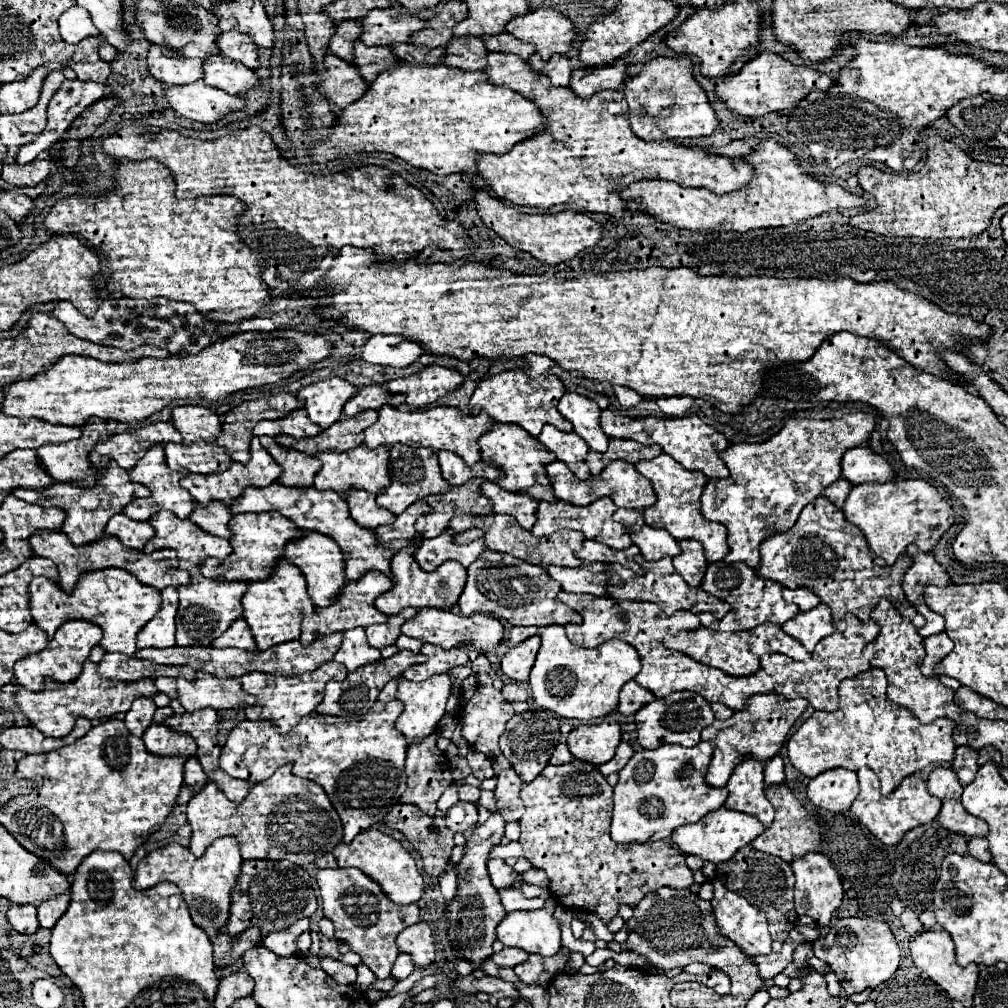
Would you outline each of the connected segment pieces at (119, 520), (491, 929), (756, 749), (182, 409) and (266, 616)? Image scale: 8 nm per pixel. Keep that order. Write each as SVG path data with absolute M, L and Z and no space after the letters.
M123 512L113 514L111 520L105 526L105 534L109 536L117 536L127 548L135 548L135 550L143 550L145 542L155 534L149 522L139 522L139 520L131 520L127 518Z
M493 812L491 818L477 826L473 830L473 834L467 838L465 842L465 854L459 862L459 892L455 896L455 900L451 902L451 906L445 910L447 916L447 924L449 924L449 940L451 946L457 950L459 958L465 958L469 962L475 964L475 968L479 968L479 964L491 956L491 944L495 942L495 924L499 924L499 920L507 914L501 906L499 894L493 888L489 876L487 876L487 854L489 850L499 844L499 840L503 838L503 828L505 828L505 820L501 818L501 812Z
M771 692L771 694L755 694L755 696L751 696L747 700L745 710L735 712L727 720L715 720L711 726L703 728L701 740L715 742L715 752L713 752L709 770L705 774L707 784L725 786L731 772L735 770L735 766L747 756L755 756L759 760L769 760L769 756L775 756L779 752L779 748L783 746L791 726L805 712L805 708L807 708L805 698L787 700L787 698L783 698L783 696L775 694L775 692Z
M175 406L171 412L171 424L185 438L181 444L173 444L173 442L163 444L167 464L171 470L175 470L175 472L189 470L189 472L197 472L197 474L213 474L213 472L223 472L231 466L229 454L221 446L215 444L215 436L219 436L219 424L221 424L221 420L215 412L211 412L205 406Z
M285 558L277 560L267 580L255 580L247 584L247 592L243 594L241 604L243 604L243 618L247 620L259 650L267 650L275 644L299 638L301 618L315 610L311 598L307 596L307 586L305 578L301 576L301 570L295 564L287 562Z

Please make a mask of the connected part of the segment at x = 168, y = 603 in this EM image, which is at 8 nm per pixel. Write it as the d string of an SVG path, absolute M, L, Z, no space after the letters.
M163 588L161 598L161 610L137 634L137 648L169 648L175 644L175 614L179 606L175 588Z

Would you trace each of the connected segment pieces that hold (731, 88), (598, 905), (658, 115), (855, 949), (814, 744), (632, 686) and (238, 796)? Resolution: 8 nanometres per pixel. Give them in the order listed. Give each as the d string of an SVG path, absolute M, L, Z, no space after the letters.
M759 52L753 60L745 62L741 72L725 76L715 86L715 96L739 116L765 116L769 112L791 110L807 92L823 90L831 86L831 78L819 70L807 66L795 66L773 52Z
M573 758L569 764L553 766L547 764L543 772L529 784L523 784L521 800L525 804L525 814L519 820L521 826L521 846L525 850L525 858L535 866L545 870L549 878L549 890L555 894L561 906L565 908L581 908L587 912L599 914L603 922L609 922L619 904L635 906L639 900L661 886L669 888L689 888L693 884L693 872L685 864L685 856L681 850L665 840L647 842L647 844L617 844L609 836L611 808L613 808L613 788L607 778L597 770L595 764Z
M653 58L643 70L625 82L625 98L629 102L629 122L641 140L687 140L709 136L719 120L709 106L703 88L693 78L693 64L687 58Z
M845 916L835 920L835 924L829 928L825 936L819 936L813 942L815 956L825 960L831 970L837 974L841 988L847 996L863 992L865 988L875 988L881 982L889 980L893 972L899 968L901 950L899 944L889 930L887 922L873 920L873 918L857 918L857 916Z
M879 668L845 678L838 689L839 710L815 712L789 738L787 750L791 764L807 778L831 768L859 770L869 766L881 780L881 794L889 796L905 776L935 762L951 762L957 748L951 738L955 722L939 718L931 724L921 724L905 708L889 702L885 688L887 678Z
M627 682L623 688L621 688L621 696L619 696L619 706L617 706L617 712L621 714L635 714L645 702L651 702L653 700L653 694L645 688L641 688L637 682Z
M217 772L213 776L213 780L217 782L219 790L231 800L231 802L241 802L243 796L247 796L251 784L247 780L239 780L239 778L233 778L233 776L227 776L225 772Z

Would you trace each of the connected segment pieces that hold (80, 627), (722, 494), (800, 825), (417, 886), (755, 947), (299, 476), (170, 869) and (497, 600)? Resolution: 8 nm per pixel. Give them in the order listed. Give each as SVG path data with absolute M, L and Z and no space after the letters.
M67 620L65 624L61 624L57 628L57 632L55 632L53 640L49 640L47 648L15 662L15 680L29 690L43 688L43 678L47 678L47 676L57 682L75 680L81 672L83 662L89 658L91 648L95 644L99 644L99 640L101 640L101 630L97 624L91 624L87 620Z
M849 412L841 418L833 420L809 420L809 418L789 418L787 424L769 440L749 444L739 442L731 444L727 450L721 452L723 462L729 468L729 476L721 480L709 480L703 488L701 496L701 514L707 520L715 520L725 524L727 528L727 542L729 542L729 554L725 562L745 562L751 568L759 568L761 556L759 556L759 544L775 534L789 530L795 522L799 512L805 504L815 500L823 488L827 488L831 482L835 482L841 476L841 456L845 450L859 446L863 440L867 440L873 432L875 420L871 414L865 412Z
M771 784L765 788L765 796L767 800L773 804L775 808L775 820L769 828L765 828L763 834L759 834L753 840L753 848L779 856L785 862L791 862L793 856L803 856L807 852L819 852L821 850L821 834L819 834L819 824L815 822L815 818L803 808L803 804L795 798L795 794L785 786L785 784Z
M365 830L363 834L357 834L353 842L337 844L333 850L333 856L337 858L337 864L341 868L355 866L363 870L369 878L375 878L375 882L381 884L383 892L395 902L395 904L411 904L417 902L423 896L423 878L417 870L417 864L413 856L401 846L399 840L395 840L389 834L383 834L379 830Z
M713 880L713 886L715 886L715 898L711 900L711 904L713 904L713 914L717 918L717 926L723 930L723 936L731 938L749 956L769 954L771 952L771 936L767 930L765 912L751 906L743 896L727 890L719 880Z
M273 444L271 448L267 448L267 452L283 468L279 476L279 484L283 486L311 486L315 472L319 472L321 468L319 458L295 452L293 448L283 448L279 444Z
M223 836L223 838L215 840L201 858L195 858L189 852L189 848L185 848L181 844L167 844L163 848L149 852L143 858L143 862L135 870L133 886L137 890L145 890L163 880L175 882L181 888L183 898L187 900L187 908L191 912L193 922L199 928L203 928L207 934L215 934L215 932L219 932L219 928L225 928L225 924L227 924L229 894L241 872L241 862L243 862L243 858L239 854L239 844L233 836Z
M483 550L481 558L467 568L467 582L459 596L459 608L465 616L483 612L505 620L509 626L549 626L549 624L581 624L579 612L557 600L561 584L549 578L545 568L517 560L511 554Z

